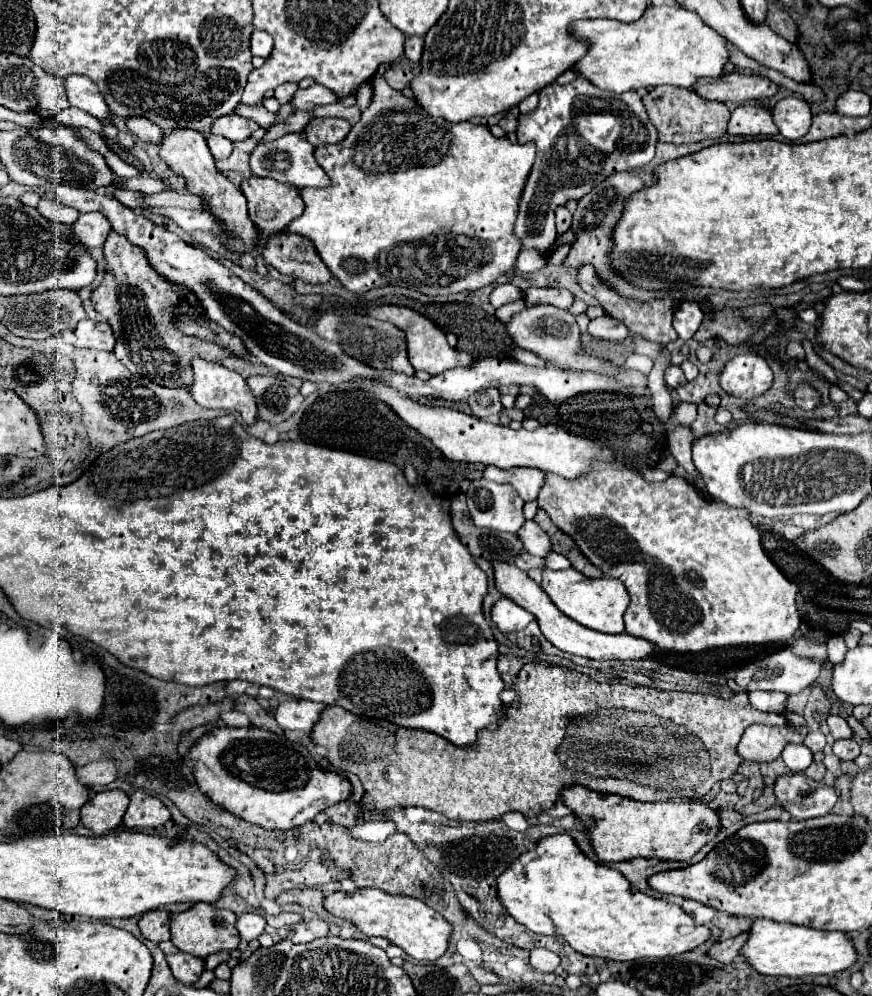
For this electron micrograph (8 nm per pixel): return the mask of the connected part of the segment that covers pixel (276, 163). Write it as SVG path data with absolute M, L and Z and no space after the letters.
M292 132L282 138L278 138L272 144L266 146L256 146L254 152L250 154L250 168L254 176L264 176L264 178L274 178L278 182L288 182L296 188L328 188L330 178L324 172L324 168L316 162L314 158L314 148L306 140L304 132Z

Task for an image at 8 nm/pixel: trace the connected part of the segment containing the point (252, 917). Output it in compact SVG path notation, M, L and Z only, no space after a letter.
M256 912L242 914L236 920L236 928L240 932L240 940L242 942L250 942L250 940L256 940L264 932L266 920L264 920L262 914L256 914Z

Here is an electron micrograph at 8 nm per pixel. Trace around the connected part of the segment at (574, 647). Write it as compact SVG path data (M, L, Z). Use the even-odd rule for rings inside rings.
M492 562L494 570L496 570L496 588L510 600L514 600L516 604L520 604L524 610L532 612L540 624L542 634L562 652L574 654L574 656L584 656L590 660L644 660L656 654L656 646L650 644L650 640L644 638L636 638L630 634L602 634L602 632L594 632L586 626L576 624L574 620L570 620L566 614L558 612L558 608L552 604L552 600L546 596L546 592L528 578L526 572L522 572L516 564L512 562Z

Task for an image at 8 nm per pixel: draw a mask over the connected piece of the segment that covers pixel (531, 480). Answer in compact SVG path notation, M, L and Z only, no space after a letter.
M486 468L484 478L500 484L510 484L522 496L524 502L538 500L538 494L546 482L544 472L536 468Z

